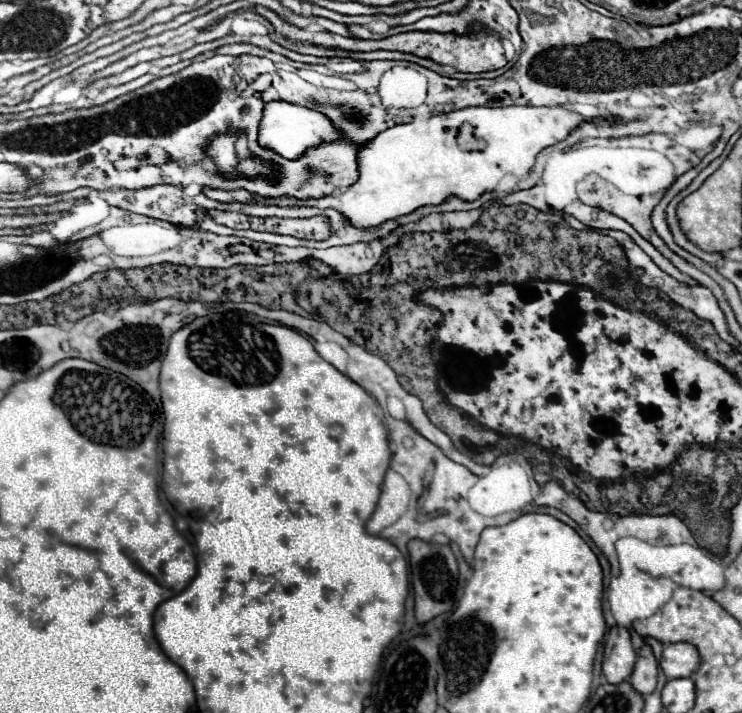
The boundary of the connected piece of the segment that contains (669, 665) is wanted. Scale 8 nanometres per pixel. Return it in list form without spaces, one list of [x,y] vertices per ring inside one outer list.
[[[672,643],[664,647],[660,667],[668,679],[692,677],[700,667],[700,653],[692,643]]]

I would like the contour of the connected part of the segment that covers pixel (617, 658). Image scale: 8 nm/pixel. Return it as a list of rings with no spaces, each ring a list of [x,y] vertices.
[[[612,627],[608,639],[604,643],[604,657],[602,657],[602,671],[608,683],[620,683],[632,675],[636,663],[636,651],[630,641],[630,633],[626,627]]]

